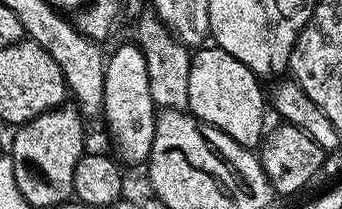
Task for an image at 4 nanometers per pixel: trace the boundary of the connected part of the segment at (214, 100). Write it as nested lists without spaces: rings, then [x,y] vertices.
[[[214,45],[200,46],[191,55],[186,110],[201,122],[221,129],[241,146],[258,148],[265,135],[265,130],[263,131],[265,91],[259,88],[259,83],[260,76],[253,74],[241,61],[237,61],[237,57],[225,53]]]

